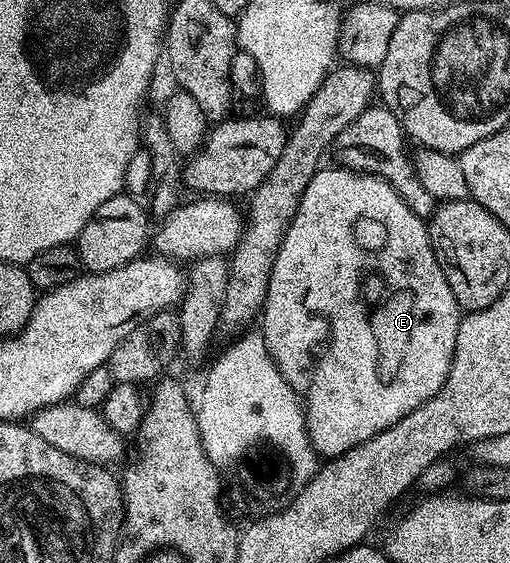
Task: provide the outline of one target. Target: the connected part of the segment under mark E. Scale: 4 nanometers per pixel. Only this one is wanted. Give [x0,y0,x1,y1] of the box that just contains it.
[260,167,460,458]

